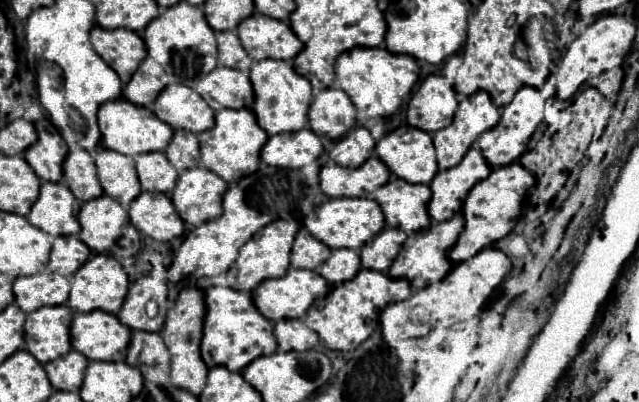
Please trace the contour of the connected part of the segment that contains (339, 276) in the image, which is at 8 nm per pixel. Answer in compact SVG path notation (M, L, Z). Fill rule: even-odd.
M337 248L331 252L327 262L319 266L319 274L329 284L341 284L345 280L351 280L359 270L359 258L351 248Z

